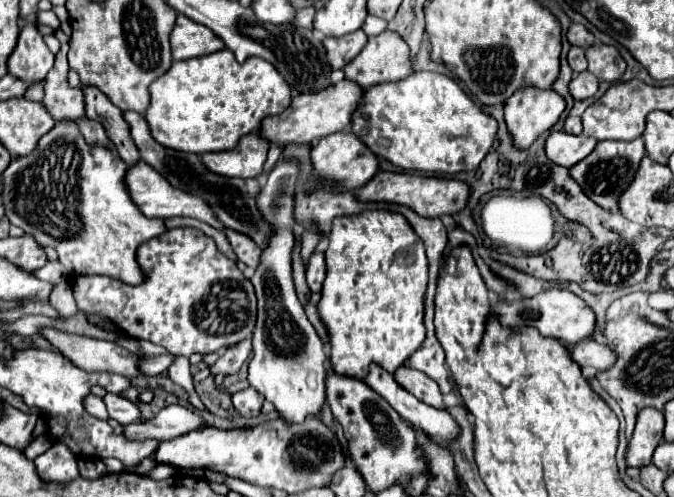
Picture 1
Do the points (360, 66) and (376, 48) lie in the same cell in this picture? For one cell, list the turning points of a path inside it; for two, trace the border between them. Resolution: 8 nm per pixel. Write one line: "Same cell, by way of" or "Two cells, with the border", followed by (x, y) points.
Same cell, by way of (366, 57)

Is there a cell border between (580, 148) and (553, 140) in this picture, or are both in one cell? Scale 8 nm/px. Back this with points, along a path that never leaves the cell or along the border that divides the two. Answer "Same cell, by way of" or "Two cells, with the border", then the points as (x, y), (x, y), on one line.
Same cell, by way of (577, 156), (568, 150)

